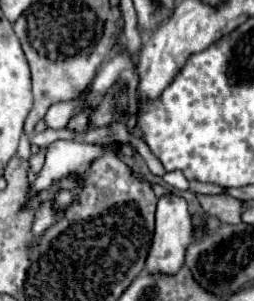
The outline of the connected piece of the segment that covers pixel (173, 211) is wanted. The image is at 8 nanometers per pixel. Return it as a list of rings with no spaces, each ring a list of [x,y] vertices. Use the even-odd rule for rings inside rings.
[[[171,195],[161,197],[157,203],[157,223],[155,223],[155,235],[149,249],[149,255],[145,259],[145,271],[147,273],[169,273],[175,275],[181,265],[185,263],[185,251],[195,241],[195,231],[191,223],[191,215],[187,211],[187,201],[183,197]]]

